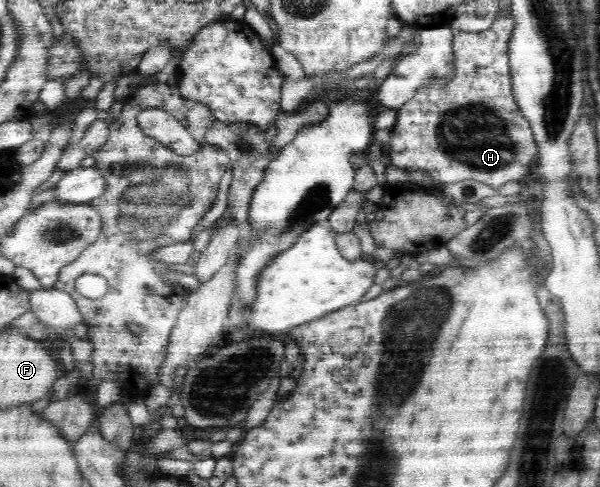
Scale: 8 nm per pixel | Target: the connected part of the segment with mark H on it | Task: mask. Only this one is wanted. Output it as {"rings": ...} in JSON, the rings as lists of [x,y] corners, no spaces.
{"rings":[[[498,16],[490,26],[490,29],[486,29],[486,31],[480,33],[455,34],[453,38],[453,59],[450,61],[452,79],[450,79],[446,85],[441,85],[437,79],[432,79],[430,83],[426,83],[426,85],[422,85],[422,87],[418,89],[414,98],[411,98],[405,105],[397,109],[397,120],[392,127],[391,138],[389,140],[392,166],[404,170],[405,172],[407,172],[409,168],[426,169],[428,175],[442,183],[456,183],[458,181],[464,181],[464,179],[475,179],[495,189],[508,183],[508,181],[527,181],[529,179],[530,163],[532,163],[536,155],[538,155],[538,146],[536,146],[536,142],[534,142],[532,129],[530,129],[530,122],[522,116],[522,112],[520,108],[518,108],[513,97],[509,65],[509,42],[515,29],[514,25],[516,25],[516,20],[514,20],[512,16]]]}

